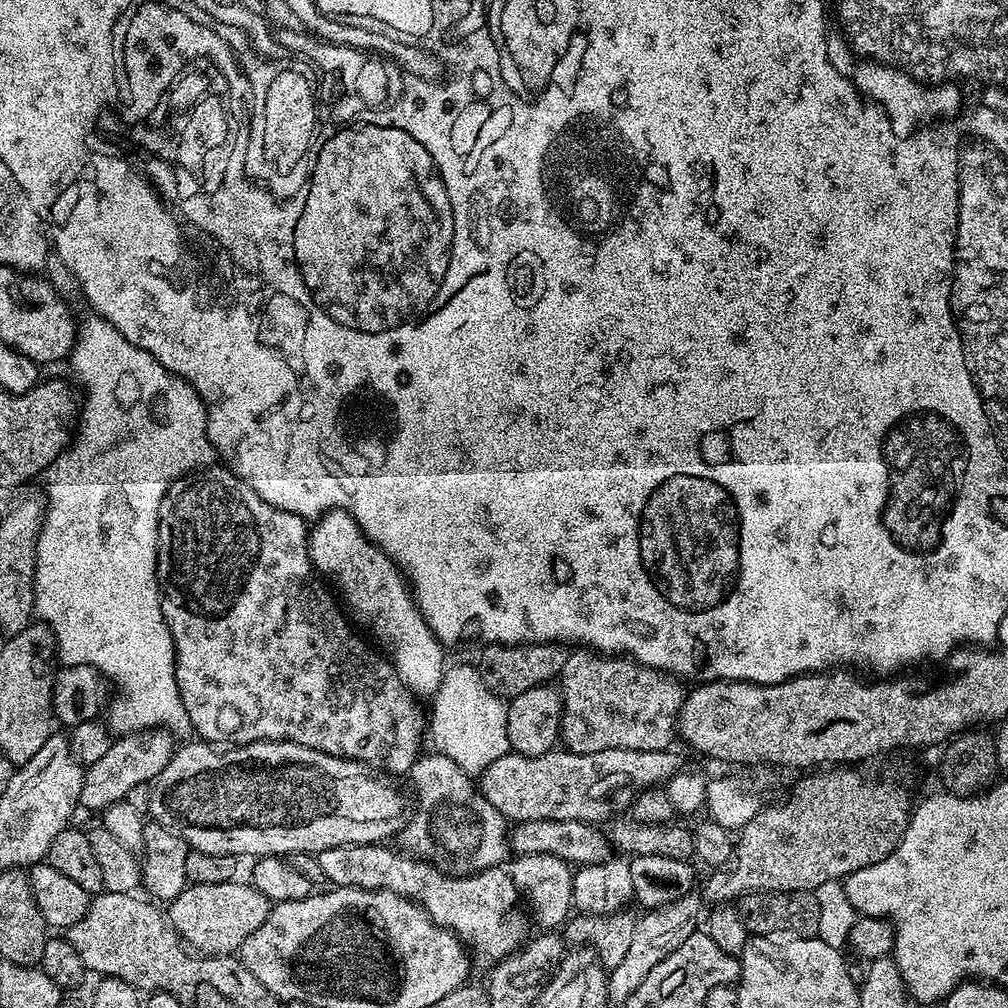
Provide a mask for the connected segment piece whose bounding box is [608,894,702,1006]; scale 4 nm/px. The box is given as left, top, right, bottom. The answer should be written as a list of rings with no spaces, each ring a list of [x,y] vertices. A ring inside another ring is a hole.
[[[689,894],[661,908],[645,911],[644,917],[641,915],[637,919],[626,958],[622,958],[622,962],[618,962],[618,966],[608,972],[608,998],[613,1005],[623,1006],[630,998],[630,994],[634,994],[638,986],[642,986],[642,978],[646,978],[646,974],[650,974],[650,970],[654,970],[654,966],[658,966],[662,958],[670,955],[689,936],[688,923],[696,915],[697,917],[701,915],[700,908],[702,909],[701,897]]]

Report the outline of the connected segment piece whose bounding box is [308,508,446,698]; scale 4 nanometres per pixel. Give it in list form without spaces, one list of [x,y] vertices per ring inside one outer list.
[[[341,508],[324,513],[311,525],[308,553],[312,567],[335,589],[346,608],[348,603],[347,611],[360,619],[359,627],[368,628],[367,635],[386,653],[404,685],[417,697],[435,696],[446,671],[446,648],[425,622],[404,573],[394,561],[377,544],[371,544],[352,516]]]

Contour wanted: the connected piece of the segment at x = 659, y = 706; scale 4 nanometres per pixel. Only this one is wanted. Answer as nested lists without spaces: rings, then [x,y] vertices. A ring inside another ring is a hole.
[[[572,650],[566,658],[566,666],[560,671],[558,691],[561,698],[559,739],[567,751],[578,754],[594,754],[598,750],[663,752],[673,747],[672,739],[677,739],[686,688],[666,672],[657,672],[624,656],[601,654],[595,650]]]

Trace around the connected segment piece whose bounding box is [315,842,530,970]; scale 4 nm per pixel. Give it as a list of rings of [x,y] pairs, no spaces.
[[[384,842],[334,846],[315,853],[315,858],[318,866],[322,866],[322,874],[329,885],[393,892],[413,900],[435,924],[447,928],[460,939],[475,967],[477,964],[485,970],[491,969],[524,947],[530,936],[530,916],[508,870],[503,867],[487,868],[470,876],[453,876],[427,860],[418,860],[403,850],[388,846]]]

